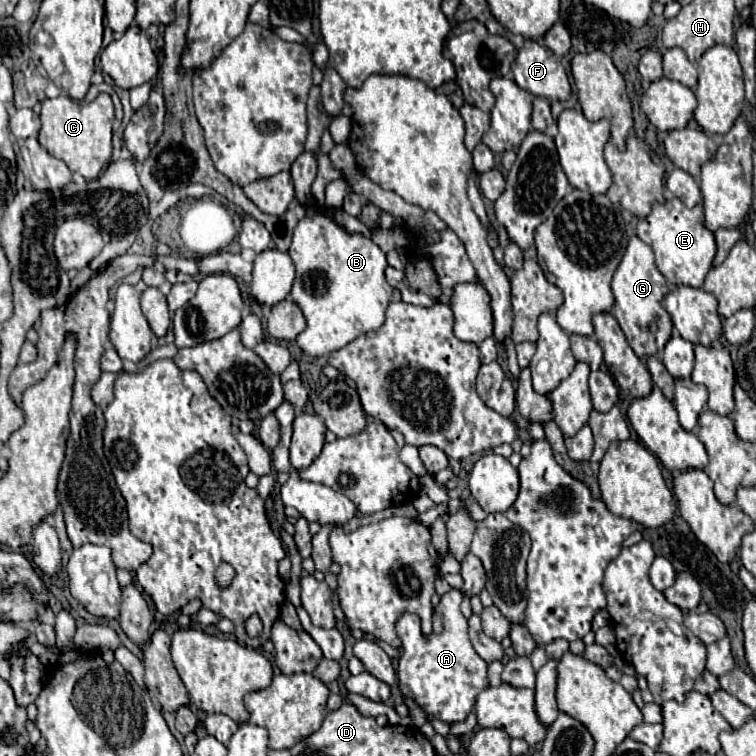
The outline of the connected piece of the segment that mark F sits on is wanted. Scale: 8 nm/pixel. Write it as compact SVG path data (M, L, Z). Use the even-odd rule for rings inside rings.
M526 40L518 50L514 80L522 90L548 100L568 100L572 94L560 58L534 40Z

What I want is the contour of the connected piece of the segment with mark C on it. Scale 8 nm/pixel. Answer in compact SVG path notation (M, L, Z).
M98 94L98 98L86 106L78 104L70 96L58 96L42 102L42 128L38 134L38 142L54 156L66 162L72 172L82 174L86 180L98 178L102 166L110 160L112 154L112 118L114 106L108 94Z

